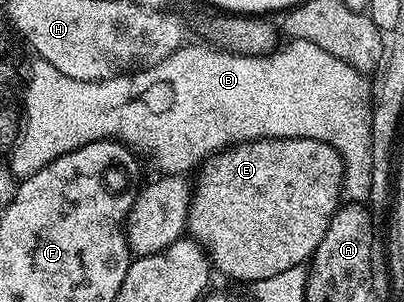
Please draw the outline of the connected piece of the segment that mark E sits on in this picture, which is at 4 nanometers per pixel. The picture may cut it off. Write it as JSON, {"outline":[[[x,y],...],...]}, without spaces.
{"outline":[[[268,138],[267,140],[245,140],[242,144],[231,144],[222,152],[216,152],[202,161],[197,169],[196,177],[192,184],[190,197],[190,209],[186,219],[186,227],[189,235],[197,240],[206,250],[211,265],[222,276],[230,280],[246,280],[253,282],[264,278],[274,277],[277,273],[283,273],[292,267],[305,265],[314,255],[316,246],[320,246],[320,238],[324,238],[324,230],[328,230],[328,222],[332,222],[335,212],[340,207],[342,200],[342,179],[344,178],[344,166],[340,154],[328,146],[328,142],[316,142],[312,138]]]}

